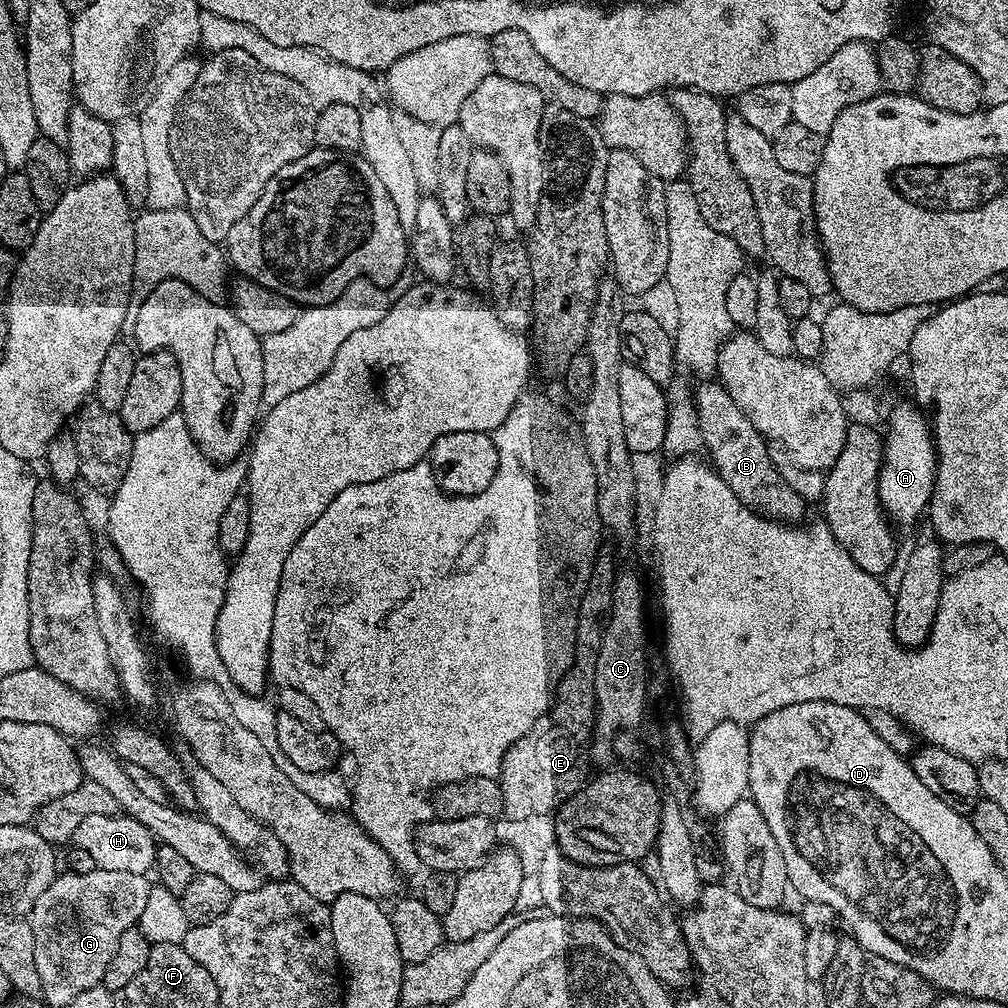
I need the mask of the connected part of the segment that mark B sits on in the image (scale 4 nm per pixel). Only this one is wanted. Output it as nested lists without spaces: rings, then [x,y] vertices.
[[[708,378],[696,388],[694,403],[696,405],[696,425],[700,428],[703,447],[708,448],[707,459],[716,473],[734,490],[737,504],[746,506],[759,516],[781,522],[800,522],[804,516],[806,502],[790,486],[786,486],[786,478],[778,474],[778,466],[774,466],[774,458],[770,458],[770,444],[763,434],[754,430],[750,418],[738,410],[734,398],[715,379]]]

